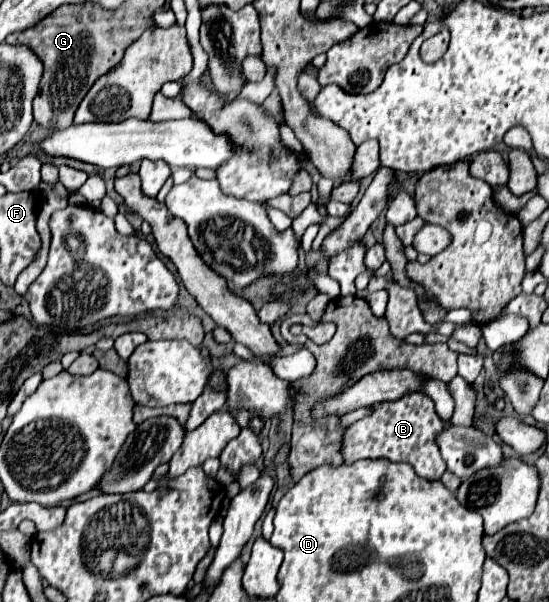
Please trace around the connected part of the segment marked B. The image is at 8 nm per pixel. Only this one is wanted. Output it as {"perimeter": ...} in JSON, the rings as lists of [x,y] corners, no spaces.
{"perimeter":[[[405,393],[405,397],[399,397],[397,401],[383,401],[381,405],[373,405],[369,415],[345,429],[341,441],[343,463],[351,465],[359,459],[387,457],[391,461],[411,463],[415,473],[423,479],[441,479],[447,465],[439,453],[437,435],[445,427],[445,421],[437,415],[435,403],[427,393]]]}

